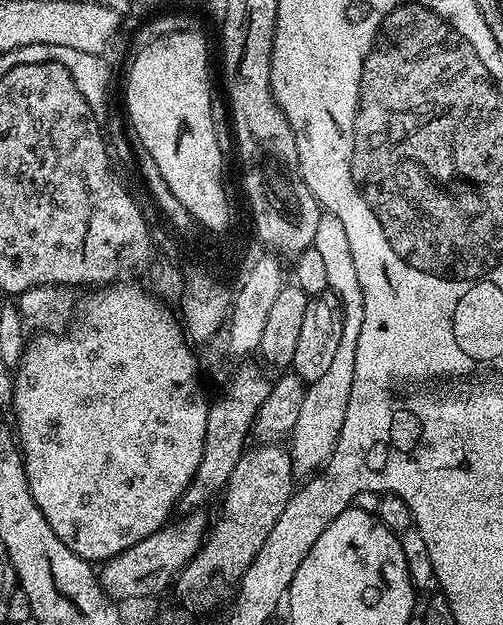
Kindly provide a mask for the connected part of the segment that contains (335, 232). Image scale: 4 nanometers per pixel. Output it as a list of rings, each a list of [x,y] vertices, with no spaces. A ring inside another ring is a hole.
[[[320,213],[317,236],[313,249],[325,264],[327,288],[337,296],[343,313],[341,345],[337,348],[330,367],[321,380],[310,383],[304,392],[300,415],[289,435],[291,469],[296,477],[305,478],[326,465],[335,444],[341,436],[341,424],[345,424],[345,408],[349,404],[349,392],[353,388],[353,364],[357,360],[357,336],[361,336],[361,320],[365,320],[365,296],[361,296],[361,284],[357,280],[357,268],[353,265],[353,252],[349,252],[349,240],[345,228],[335,214]]]

